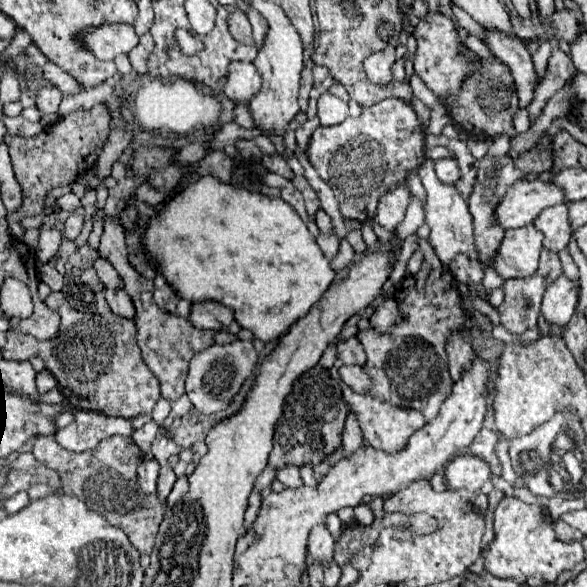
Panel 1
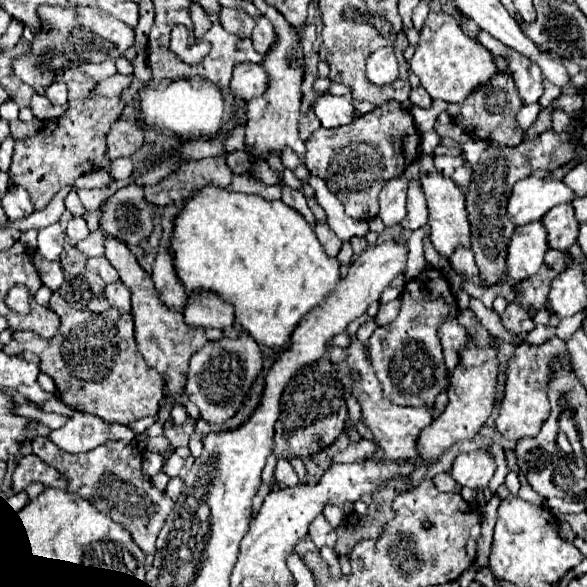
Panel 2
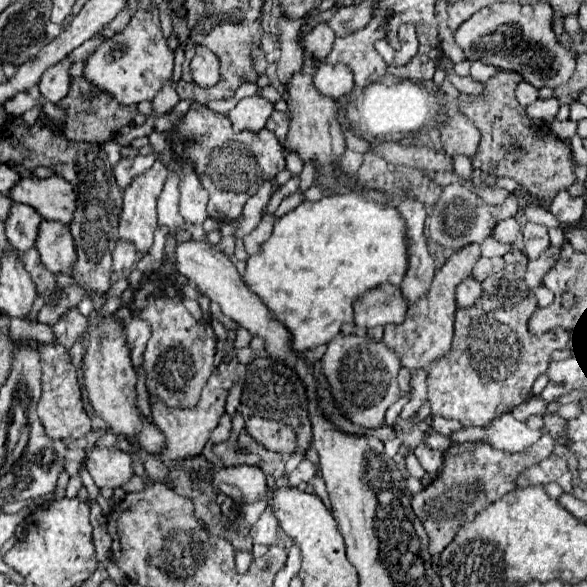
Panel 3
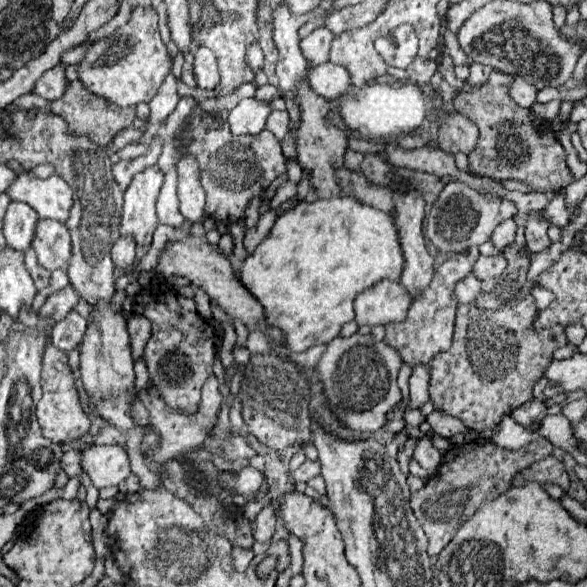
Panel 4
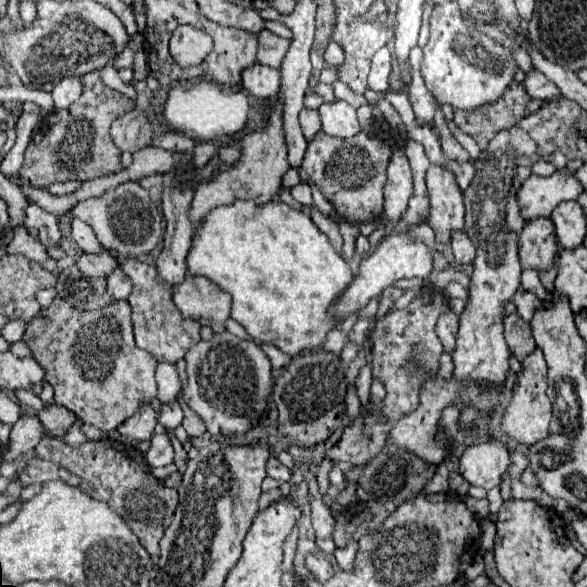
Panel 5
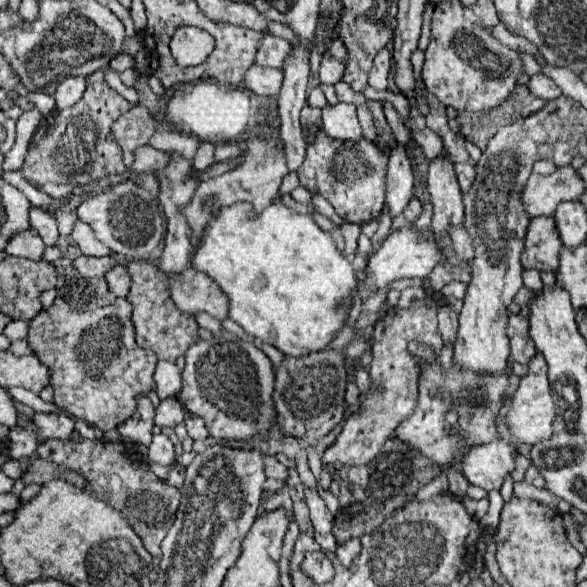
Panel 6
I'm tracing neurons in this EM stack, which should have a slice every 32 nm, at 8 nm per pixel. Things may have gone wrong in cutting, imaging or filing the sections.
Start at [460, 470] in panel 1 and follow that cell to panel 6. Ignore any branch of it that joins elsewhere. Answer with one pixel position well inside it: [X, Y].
[485, 467]

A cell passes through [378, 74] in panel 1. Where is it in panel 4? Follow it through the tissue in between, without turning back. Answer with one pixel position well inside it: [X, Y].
[205, 64]

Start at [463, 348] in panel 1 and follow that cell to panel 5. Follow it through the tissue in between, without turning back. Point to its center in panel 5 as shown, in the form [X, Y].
[446, 325]

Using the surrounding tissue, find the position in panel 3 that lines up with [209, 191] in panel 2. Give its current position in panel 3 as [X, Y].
[377, 191]

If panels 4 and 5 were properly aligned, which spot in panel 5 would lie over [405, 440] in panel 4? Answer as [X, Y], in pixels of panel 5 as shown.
[181, 440]

